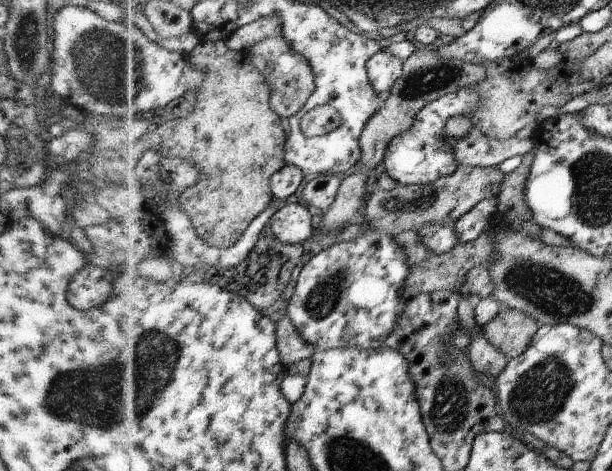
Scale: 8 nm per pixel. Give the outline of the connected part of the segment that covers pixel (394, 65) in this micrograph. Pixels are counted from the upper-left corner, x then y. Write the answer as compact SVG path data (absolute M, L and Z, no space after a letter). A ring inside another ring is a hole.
M386 48L374 55L369 70L373 88L379 93L379 97L386 97L392 84L402 73L403 61Z

